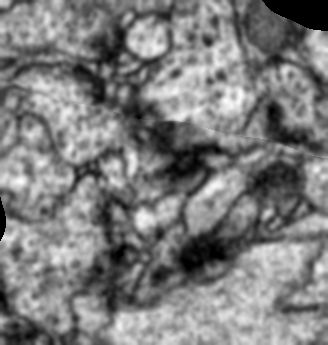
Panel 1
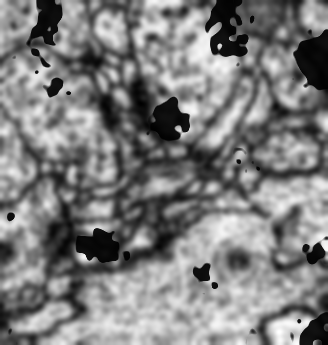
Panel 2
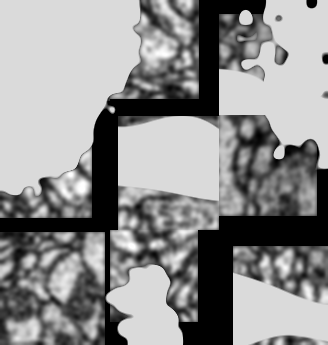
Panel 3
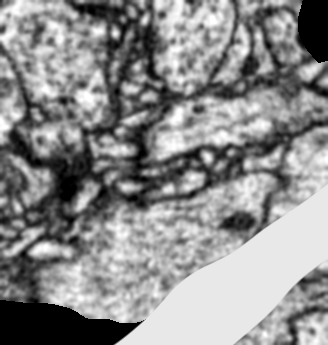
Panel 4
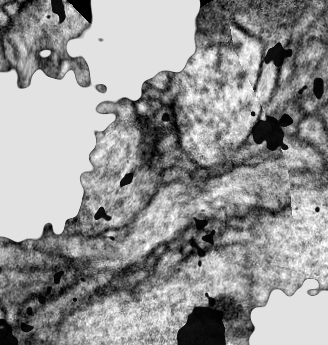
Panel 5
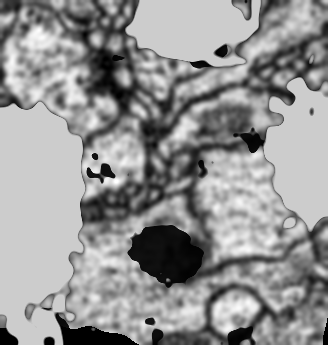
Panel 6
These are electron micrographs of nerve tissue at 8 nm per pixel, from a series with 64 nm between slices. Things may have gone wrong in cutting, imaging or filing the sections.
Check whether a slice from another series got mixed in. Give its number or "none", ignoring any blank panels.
3

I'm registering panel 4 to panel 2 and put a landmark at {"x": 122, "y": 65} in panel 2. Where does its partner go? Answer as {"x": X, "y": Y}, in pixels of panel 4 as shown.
{"x": 138, "y": 17}

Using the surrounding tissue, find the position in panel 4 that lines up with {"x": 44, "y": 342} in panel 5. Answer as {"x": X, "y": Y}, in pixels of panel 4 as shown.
{"x": 56, "y": 239}

